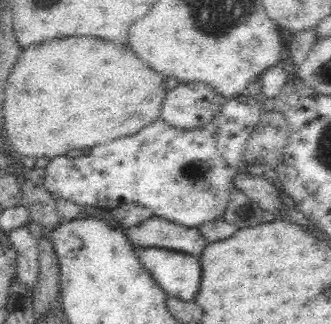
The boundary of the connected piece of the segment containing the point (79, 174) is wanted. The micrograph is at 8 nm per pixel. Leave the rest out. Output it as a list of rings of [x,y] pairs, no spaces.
[[[248,93],[228,99],[222,112],[203,127],[179,129],[166,124],[162,118],[148,124],[136,136],[98,144],[90,154],[75,158],[66,155],[51,158],[43,174],[43,187],[53,197],[63,198],[81,206],[104,210],[116,208],[124,203],[138,203],[152,211],[152,214],[186,228],[194,228],[208,221],[220,218],[225,213],[229,194],[235,188],[236,174],[243,170],[242,150],[249,139],[249,133],[258,124],[262,109]]]

